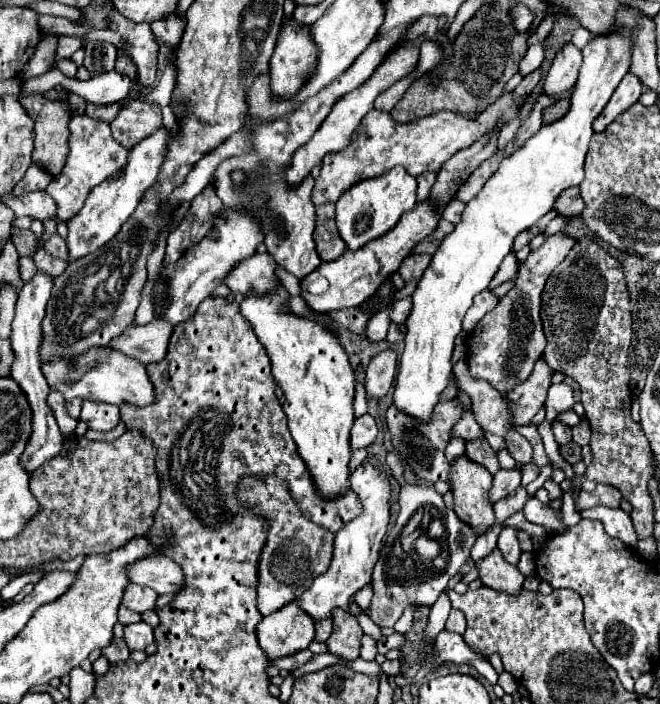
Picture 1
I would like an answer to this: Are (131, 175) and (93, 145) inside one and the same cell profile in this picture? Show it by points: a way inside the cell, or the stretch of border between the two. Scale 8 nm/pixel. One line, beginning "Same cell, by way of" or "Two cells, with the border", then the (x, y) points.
Two cells, with the border (83, 207), (92, 188), (98, 187), (98, 184), (101, 184), (104, 180), (114, 177), (128, 165), (129, 151)

